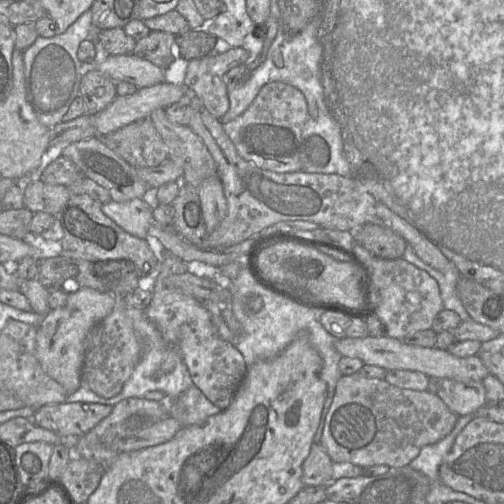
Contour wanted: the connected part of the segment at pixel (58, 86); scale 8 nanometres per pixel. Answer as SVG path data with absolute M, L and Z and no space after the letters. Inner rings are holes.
M90 9L84 12L64 33L51 38L38 35L34 43L23 51L26 99L37 119L52 128L62 122L73 100L79 96L81 80L88 69L79 61L77 50L81 42L93 33Z

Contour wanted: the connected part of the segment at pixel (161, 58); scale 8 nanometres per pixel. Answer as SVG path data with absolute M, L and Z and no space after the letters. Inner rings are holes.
M150 31L147 37L136 41L132 54L167 70L176 58L176 38L170 33Z

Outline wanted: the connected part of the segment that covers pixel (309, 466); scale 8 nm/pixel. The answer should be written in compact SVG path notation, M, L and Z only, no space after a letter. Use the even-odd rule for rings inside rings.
M313 443L303 463L302 482L306 486L322 486L332 482L333 461L319 443Z

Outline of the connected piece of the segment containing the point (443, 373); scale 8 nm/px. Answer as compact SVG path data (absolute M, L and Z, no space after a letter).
M388 336L363 338L343 337L335 342L336 350L342 357L358 358L366 365L383 367L386 370L411 370L426 374L435 379L453 379L457 381L483 381L490 374L488 368L477 355L457 357L447 350L437 347L422 347L405 344L402 340Z

